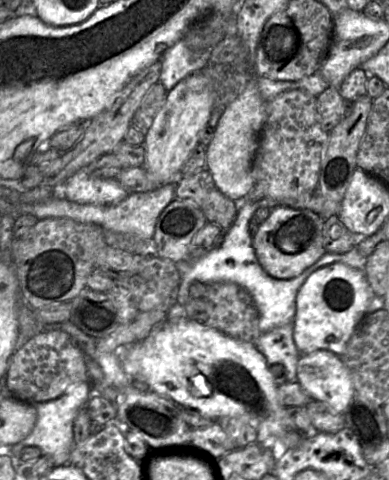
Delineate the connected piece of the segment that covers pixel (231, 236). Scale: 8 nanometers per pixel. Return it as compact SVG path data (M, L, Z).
M319 186L308 198L302 202L286 201L279 203L271 198L263 198L256 203L243 202L238 204L237 216L232 226L224 231L221 245L214 247L205 255L191 263L184 270L179 285L176 303L185 306L189 297L189 288L193 281L201 281L205 284L230 282L244 288L252 297L259 312L259 328L265 333L274 328L292 323L296 312L296 296L305 280L317 269L335 262L342 262L346 254L334 254L326 252L316 263L304 270L293 279L276 279L269 276L259 264L249 230L249 222L259 207L273 209L279 204L285 204L295 209L308 209L321 214L324 210L324 199L319 193Z

